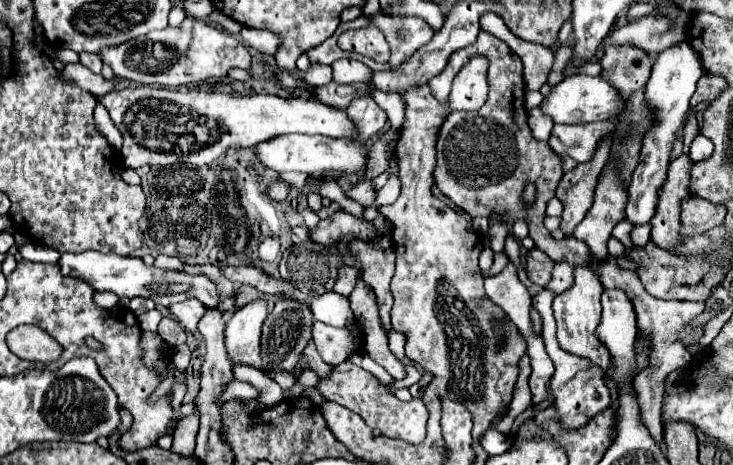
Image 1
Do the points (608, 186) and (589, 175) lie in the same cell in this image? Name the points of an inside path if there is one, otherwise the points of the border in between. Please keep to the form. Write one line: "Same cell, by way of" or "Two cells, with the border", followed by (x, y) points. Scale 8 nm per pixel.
Two cells, with the border (574, 238), (577, 225), (583, 221), (585, 215), (593, 206), (595, 189), (604, 166), (612, 161)

